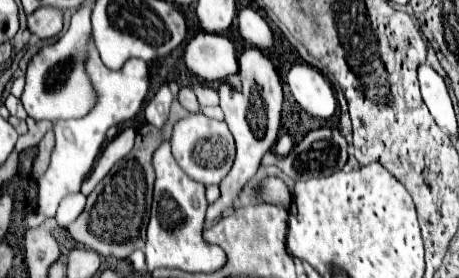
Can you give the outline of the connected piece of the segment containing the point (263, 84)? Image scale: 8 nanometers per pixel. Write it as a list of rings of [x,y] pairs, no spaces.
[[[247,47],[239,57],[239,71],[229,83],[219,85],[219,105],[225,113],[225,121],[235,137],[237,143],[237,157],[233,163],[233,169],[229,175],[221,181],[221,197],[213,205],[207,207],[205,213],[205,225],[219,219],[221,211],[229,209],[237,193],[243,189],[243,185],[257,173],[261,165],[261,157],[273,147],[279,135],[281,127],[281,111],[283,111],[283,89],[281,79],[271,63],[271,59],[257,47]]]

